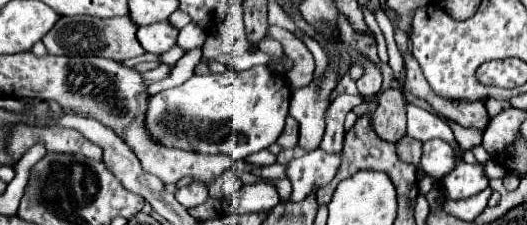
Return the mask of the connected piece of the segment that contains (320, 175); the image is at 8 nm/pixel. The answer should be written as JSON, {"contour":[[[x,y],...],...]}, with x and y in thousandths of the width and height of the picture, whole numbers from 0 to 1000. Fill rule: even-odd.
{"contour":[[[609,658],[583,676],[579,693],[548,711],[541,729],[541,773],[552,809],[554,853],[548,898],[575,889],[594,836],[609,836],[636,782],[643,747],[647,684],[620,684]]]}

